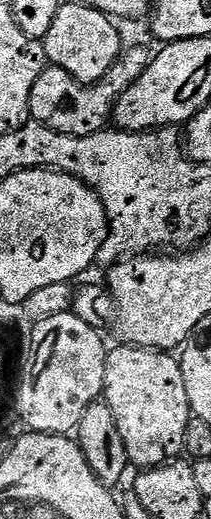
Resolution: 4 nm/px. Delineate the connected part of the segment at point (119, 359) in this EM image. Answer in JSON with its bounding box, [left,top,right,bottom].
[103,343,193,470]

